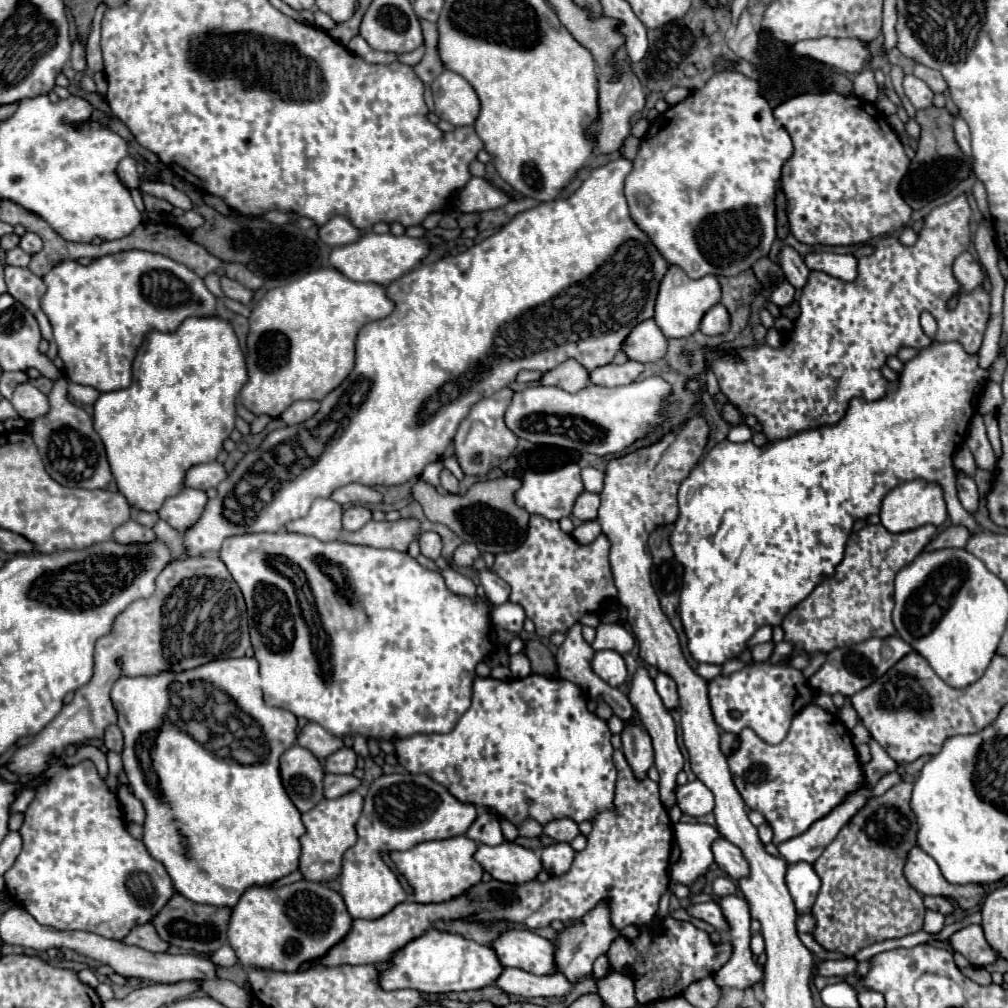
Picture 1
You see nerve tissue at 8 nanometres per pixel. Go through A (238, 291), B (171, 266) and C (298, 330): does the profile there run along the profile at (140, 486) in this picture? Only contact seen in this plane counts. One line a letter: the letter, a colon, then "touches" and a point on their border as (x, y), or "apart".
A: apart
B: touches (141, 343)
C: touches (246, 380)

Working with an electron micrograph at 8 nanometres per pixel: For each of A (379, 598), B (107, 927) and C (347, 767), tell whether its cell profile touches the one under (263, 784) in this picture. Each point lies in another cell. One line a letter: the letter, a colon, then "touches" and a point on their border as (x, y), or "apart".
A: touches (262, 693)
B: touches (159, 862)
C: apart

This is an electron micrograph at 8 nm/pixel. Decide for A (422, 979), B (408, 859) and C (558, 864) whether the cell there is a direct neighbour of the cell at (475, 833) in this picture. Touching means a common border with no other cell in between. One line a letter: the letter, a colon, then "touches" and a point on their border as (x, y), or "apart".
A: apart
B: touches (471, 839)
C: apart

